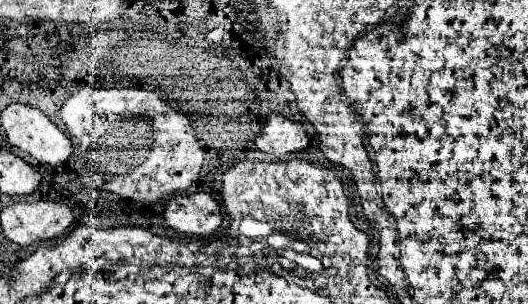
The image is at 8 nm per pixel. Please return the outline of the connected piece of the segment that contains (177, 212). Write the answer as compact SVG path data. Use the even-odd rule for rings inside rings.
M204 192L192 196L174 196L168 200L164 218L180 234L212 236L224 220L220 204Z

